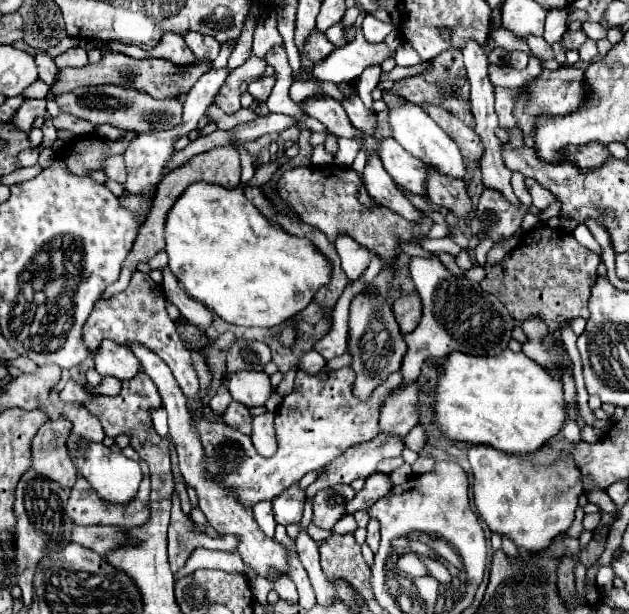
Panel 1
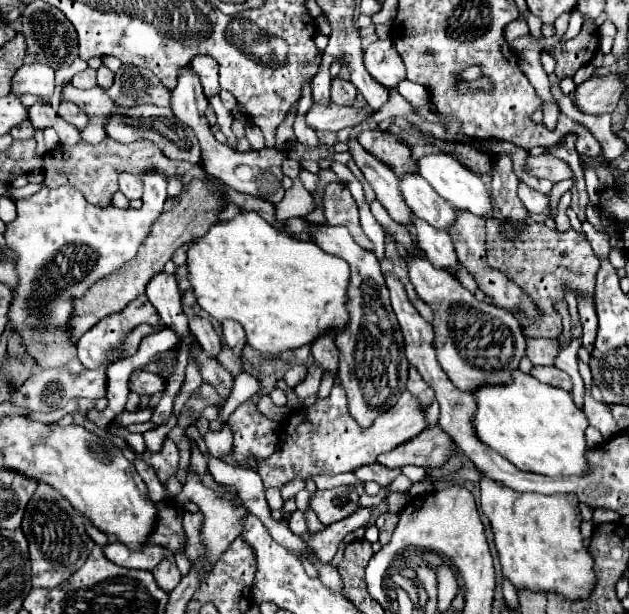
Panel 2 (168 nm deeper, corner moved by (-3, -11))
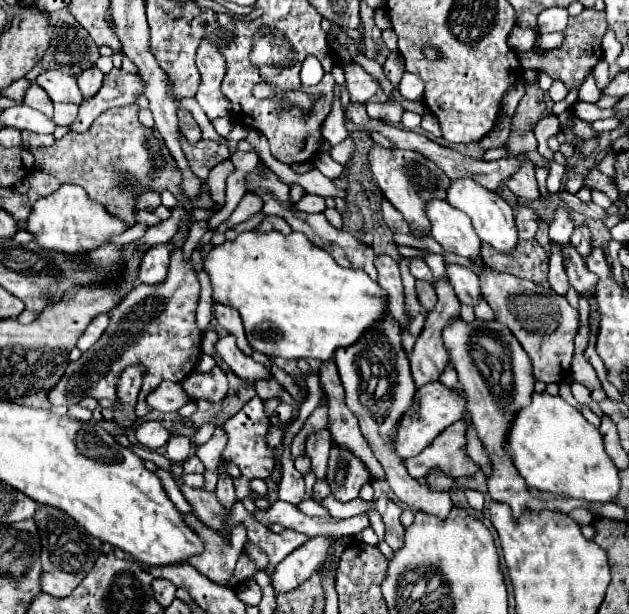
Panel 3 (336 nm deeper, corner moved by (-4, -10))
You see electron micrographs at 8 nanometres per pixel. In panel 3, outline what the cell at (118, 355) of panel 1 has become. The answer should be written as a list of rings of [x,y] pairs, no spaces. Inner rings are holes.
[[[160,382],[156,390],[152,390],[146,398],[146,404],[152,410],[160,412],[176,412],[188,402],[188,394],[176,382]]]

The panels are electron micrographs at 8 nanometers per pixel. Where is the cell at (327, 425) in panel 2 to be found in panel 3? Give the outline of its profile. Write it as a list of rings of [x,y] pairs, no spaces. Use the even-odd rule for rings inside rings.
[[[432,382],[432,384],[422,386],[420,390],[414,392],[412,406],[398,422],[398,430],[392,440],[394,452],[400,458],[410,458],[410,456],[420,454],[420,450],[424,450],[424,446],[428,446],[428,442],[432,442],[432,438],[436,438],[436,434],[440,434],[446,426],[454,424],[456,420],[462,420],[466,412],[468,410],[464,406],[464,398],[460,392],[450,390],[450,388],[442,386],[440,382]]]

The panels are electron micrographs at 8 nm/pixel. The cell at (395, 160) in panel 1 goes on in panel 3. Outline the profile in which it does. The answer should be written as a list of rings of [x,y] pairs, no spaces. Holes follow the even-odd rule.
[[[430,198],[426,202],[426,216],[432,224],[430,236],[446,250],[464,258],[476,258],[480,254],[480,238],[472,230],[470,218],[450,206],[446,200]]]

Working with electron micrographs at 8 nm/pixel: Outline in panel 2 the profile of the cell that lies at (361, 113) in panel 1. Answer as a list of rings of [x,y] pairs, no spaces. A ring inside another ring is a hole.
[[[365,131],[359,135],[359,143],[367,153],[375,155],[381,163],[387,163],[395,175],[405,175],[405,173],[417,173],[417,159],[411,157],[411,147],[395,141],[391,135],[383,135],[383,131]]]

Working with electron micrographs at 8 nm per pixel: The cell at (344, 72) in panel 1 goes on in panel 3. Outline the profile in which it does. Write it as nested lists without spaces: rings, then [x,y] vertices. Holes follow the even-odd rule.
[[[404,72],[402,80],[400,80],[400,94],[406,100],[422,100],[424,82],[420,82],[420,78],[416,74]]]

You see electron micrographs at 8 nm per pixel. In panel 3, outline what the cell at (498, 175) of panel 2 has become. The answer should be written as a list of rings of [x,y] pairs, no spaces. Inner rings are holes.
[[[528,86],[526,96],[520,100],[516,114],[512,118],[512,132],[506,142],[506,150],[510,156],[518,156],[518,154],[526,154],[530,150],[536,150],[538,142],[534,138],[532,126],[542,116],[546,116],[544,92],[538,86]]]

